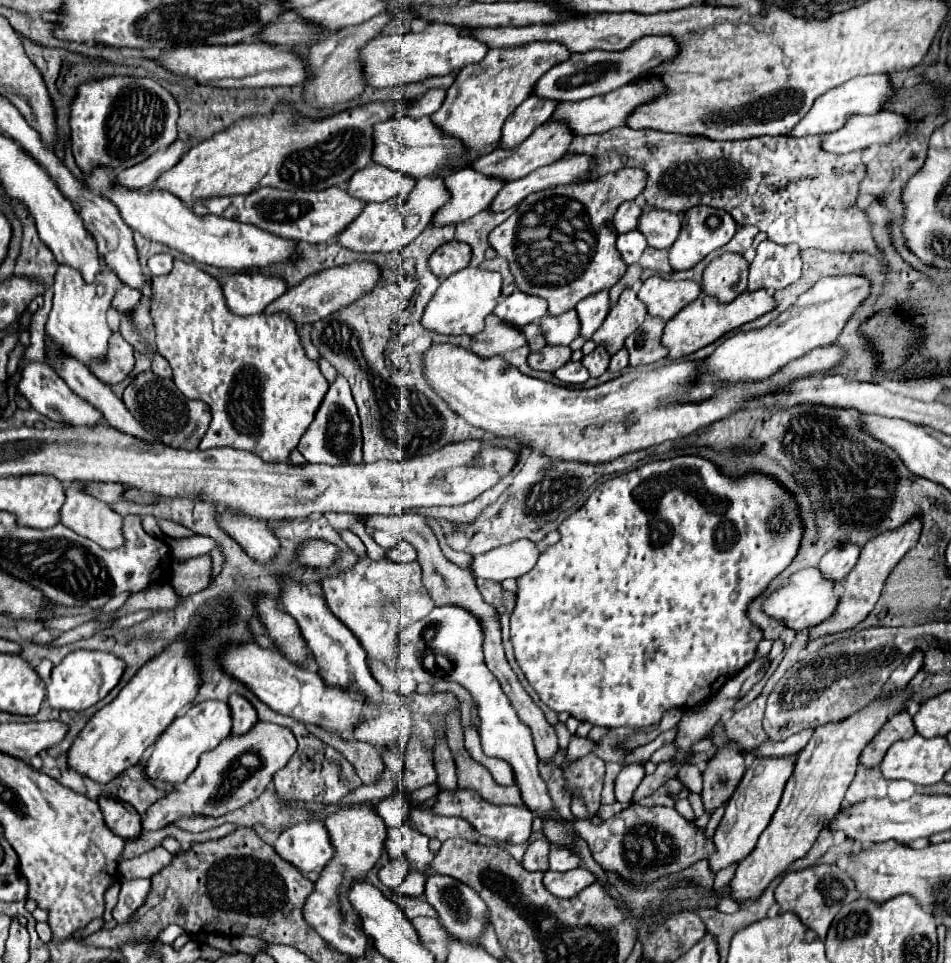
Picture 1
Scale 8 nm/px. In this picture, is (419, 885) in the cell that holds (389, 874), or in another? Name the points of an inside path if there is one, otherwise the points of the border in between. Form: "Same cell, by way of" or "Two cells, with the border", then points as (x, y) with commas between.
Two cells, with the border (394, 889), (397, 889), (403, 883), (403, 880), (407, 877), (407, 874), (410, 872), (410, 869)

